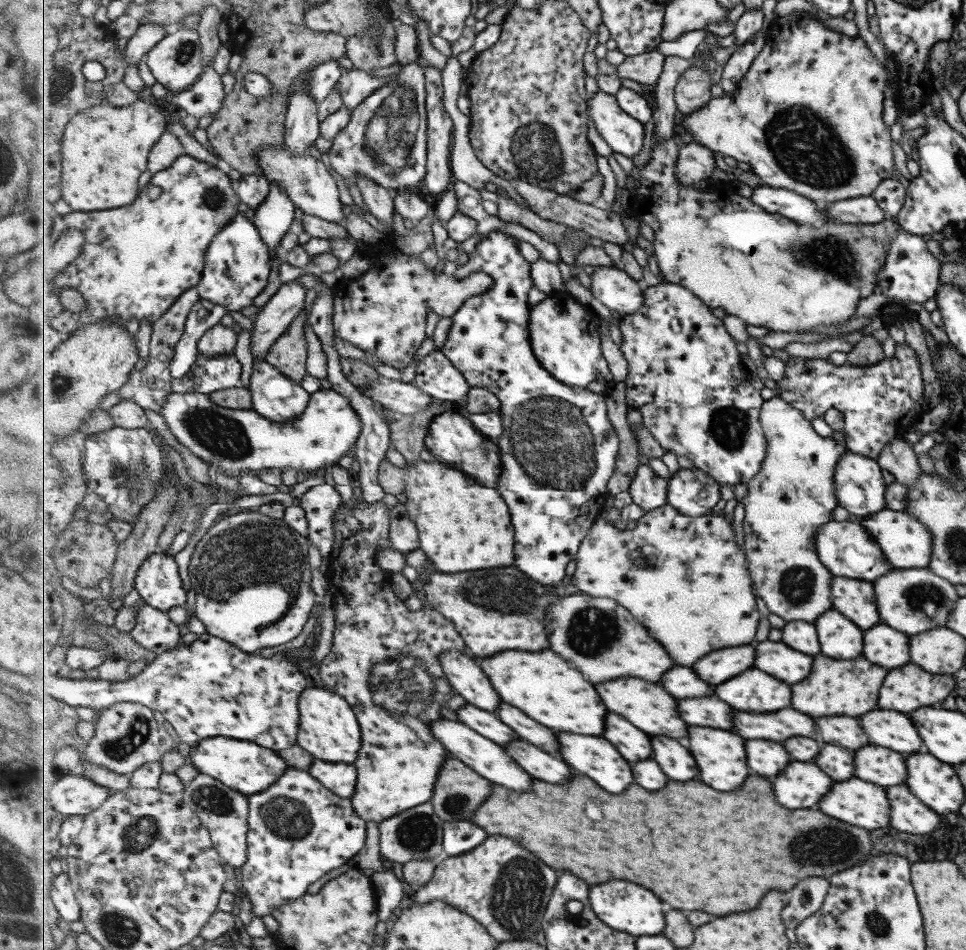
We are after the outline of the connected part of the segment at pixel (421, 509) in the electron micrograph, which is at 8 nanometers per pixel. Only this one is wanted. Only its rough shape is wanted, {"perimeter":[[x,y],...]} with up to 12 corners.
{"perimeter":[[445,463],[407,467],[410,519],[437,570],[513,567],[495,488]]}

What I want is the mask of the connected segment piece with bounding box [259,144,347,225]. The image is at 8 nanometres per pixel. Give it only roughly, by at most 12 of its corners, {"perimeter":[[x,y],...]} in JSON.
{"perimeter":[[287,144],[259,153],[263,176],[304,214],[347,216],[330,166]]}

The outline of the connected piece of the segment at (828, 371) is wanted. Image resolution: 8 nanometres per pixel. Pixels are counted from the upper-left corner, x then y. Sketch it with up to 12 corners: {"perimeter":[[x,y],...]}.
{"perimeter":[[905,343],[869,366],[790,357],[778,394],[843,414],[847,451],[876,460],[927,405]]}

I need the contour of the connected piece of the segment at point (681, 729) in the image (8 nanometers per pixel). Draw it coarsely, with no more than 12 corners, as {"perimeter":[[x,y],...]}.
{"perimeter":[[641,678],[597,684],[608,710],[689,746],[678,698]]}

